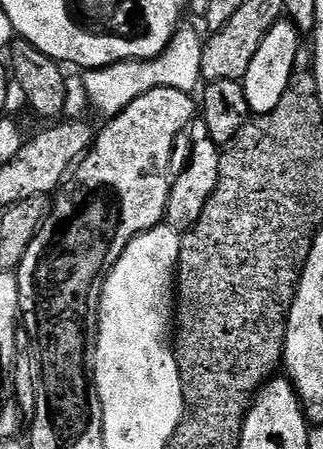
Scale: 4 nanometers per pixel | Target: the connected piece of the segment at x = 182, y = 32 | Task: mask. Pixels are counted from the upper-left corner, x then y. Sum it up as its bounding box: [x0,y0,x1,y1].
[82,25,203,119]

